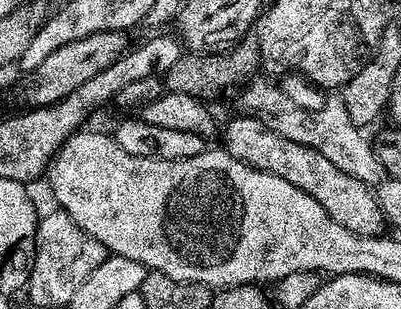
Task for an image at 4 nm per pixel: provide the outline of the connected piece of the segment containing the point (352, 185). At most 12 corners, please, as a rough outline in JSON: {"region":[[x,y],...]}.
{"region":[[260,120],[226,126],[226,153],[308,192],[369,238],[384,215],[370,187]]}

